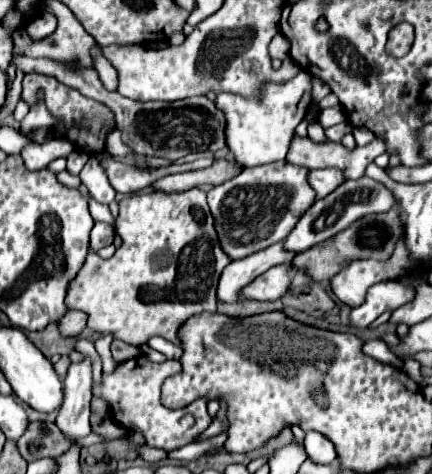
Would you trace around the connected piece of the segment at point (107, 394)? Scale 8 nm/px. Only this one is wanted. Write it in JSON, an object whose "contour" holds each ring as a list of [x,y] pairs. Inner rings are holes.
{"contour":[[[140,355],[136,359],[118,363],[112,373],[102,373],[100,383],[96,383],[92,387],[92,395],[100,397],[108,403],[108,407],[112,411],[112,419],[120,427],[138,429],[144,435],[148,447],[174,451],[174,449],[180,449],[180,447],[196,441],[198,435],[202,435],[212,421],[212,417],[206,411],[206,403],[208,403],[206,397],[200,397],[200,399],[196,399],[194,403],[190,403],[188,407],[182,407],[182,409],[166,409],[160,403],[160,387],[164,383],[164,379],[168,379],[170,375],[176,375],[180,371],[182,371],[180,361],[152,363],[146,355]],[[186,415],[194,417],[194,423],[190,427],[182,425],[182,419]]]}

